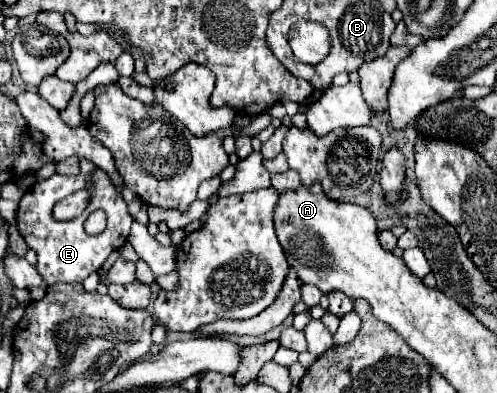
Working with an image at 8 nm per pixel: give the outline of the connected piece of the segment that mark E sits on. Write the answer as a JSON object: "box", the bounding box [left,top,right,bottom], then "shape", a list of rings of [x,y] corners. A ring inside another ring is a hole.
{"box":[16,168,134,286],"shape":[[[94,168],[94,172],[90,174],[90,178],[76,174],[76,176],[60,176],[54,174],[52,178],[32,186],[24,198],[20,200],[18,206],[18,214],[16,214],[16,222],[20,228],[20,234],[24,236],[26,244],[30,250],[36,252],[38,262],[36,262],[36,270],[40,272],[42,278],[46,278],[46,284],[52,286],[56,282],[84,282],[86,276],[90,276],[90,272],[96,272],[106,258],[110,256],[110,252],[118,250],[124,240],[128,238],[130,226],[134,222],[132,214],[128,212],[126,202],[122,200],[122,196],[118,194],[116,186],[112,184],[112,180],[108,178],[108,174],[104,174],[100,168]],[[78,190],[88,190],[90,194],[90,204],[88,208],[74,220],[66,220],[66,222],[58,222],[52,218],[52,208],[60,198],[66,198],[68,194],[74,194]],[[94,210],[106,210],[108,214],[108,226],[102,234],[98,236],[88,236],[82,228],[84,220],[88,218],[90,212]]]}

